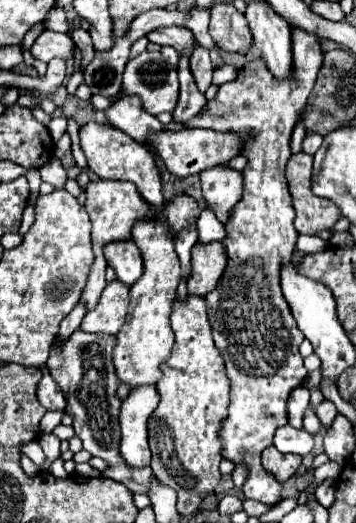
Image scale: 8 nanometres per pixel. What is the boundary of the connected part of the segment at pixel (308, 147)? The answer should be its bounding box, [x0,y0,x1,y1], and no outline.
[302,133,322,155]

